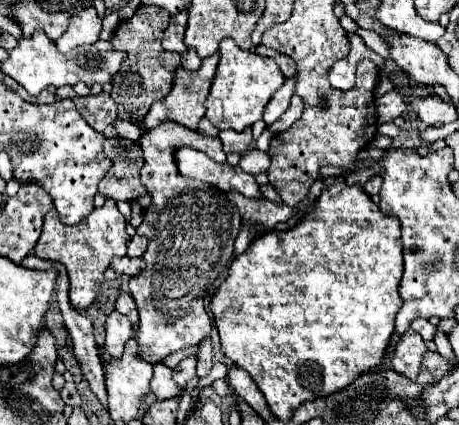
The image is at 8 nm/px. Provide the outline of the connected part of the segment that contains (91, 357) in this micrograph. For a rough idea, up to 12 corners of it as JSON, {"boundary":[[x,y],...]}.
{"boundary":[[28,255],[20,266],[58,273],[57,301],[74,354],[100,404],[108,408],[104,366],[90,318],[69,301],[69,278],[58,262]]}

